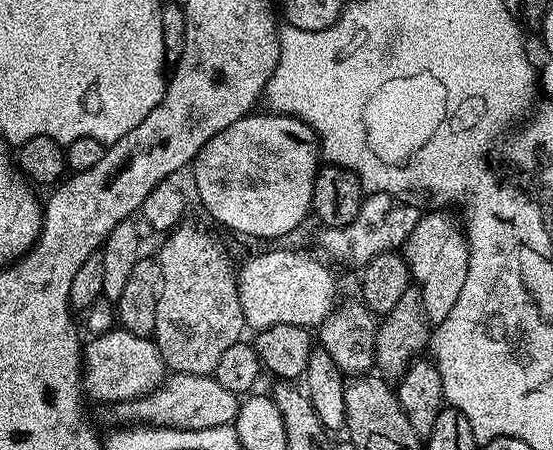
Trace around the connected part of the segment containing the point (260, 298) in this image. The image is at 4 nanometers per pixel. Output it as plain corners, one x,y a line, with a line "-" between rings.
263,251
238,268
241,309
248,328
297,325
315,329
331,316
337,307
335,275
316,255
307,251

